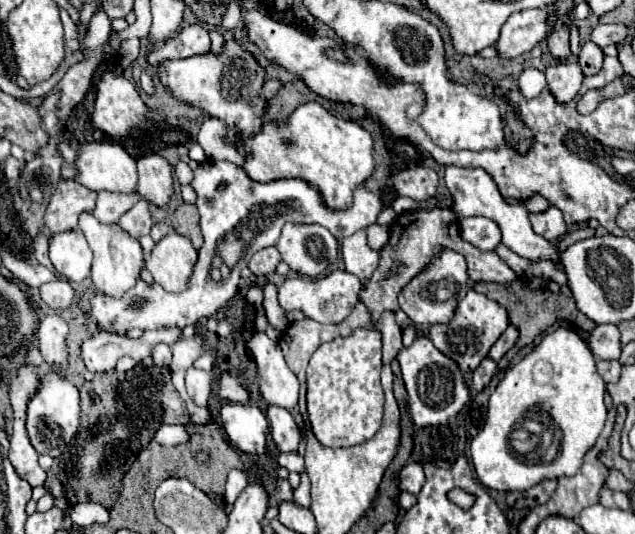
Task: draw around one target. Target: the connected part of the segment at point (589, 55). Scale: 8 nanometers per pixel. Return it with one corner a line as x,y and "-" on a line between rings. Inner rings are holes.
586,41
580,49
580,55
578,55
584,75
596,75
602,69
602,57
604,57
602,49
598,45
594,45
592,41

